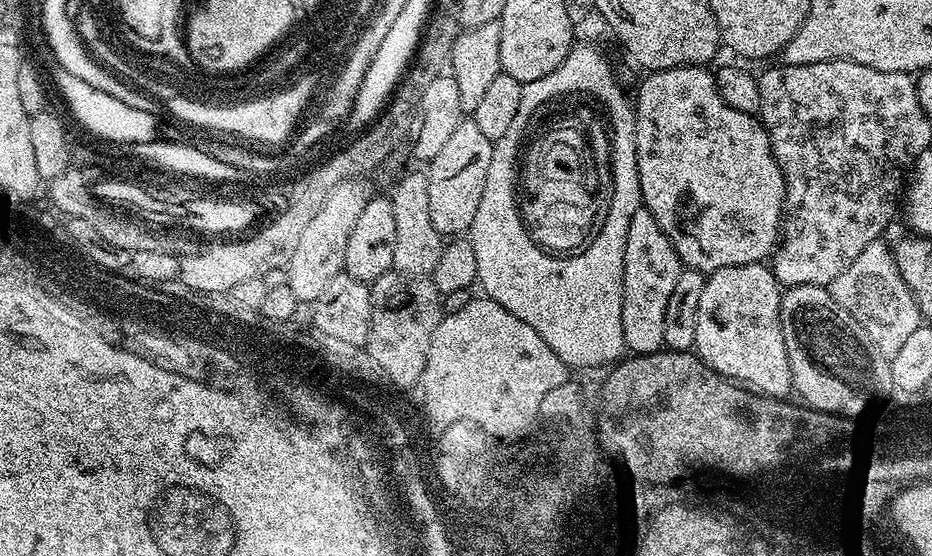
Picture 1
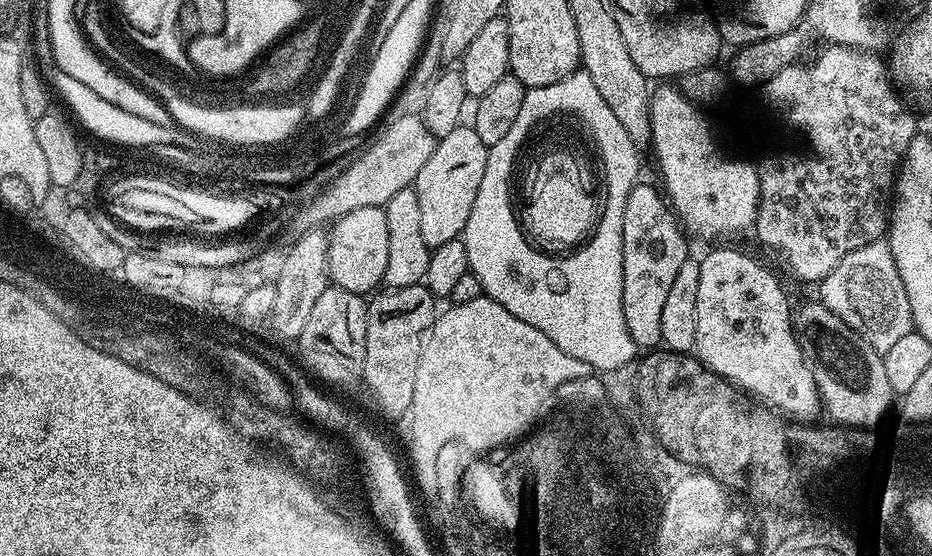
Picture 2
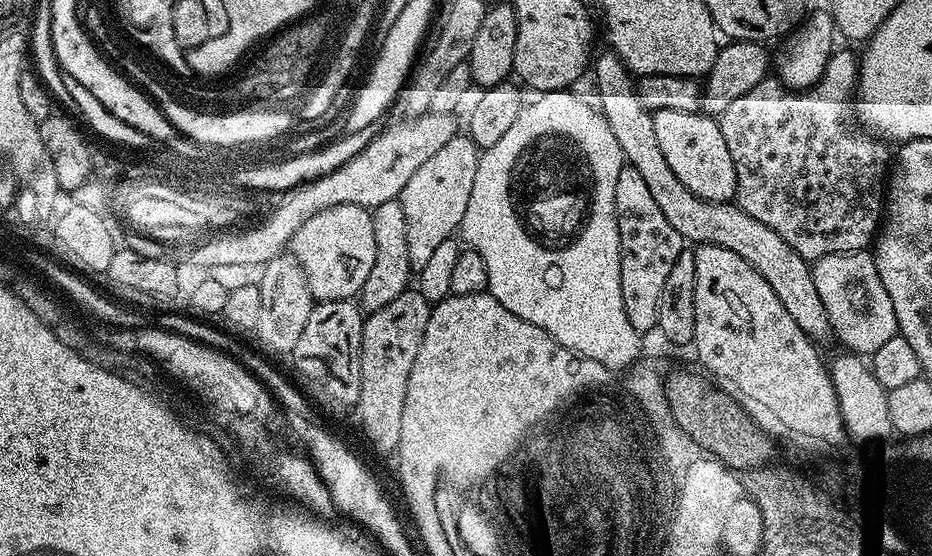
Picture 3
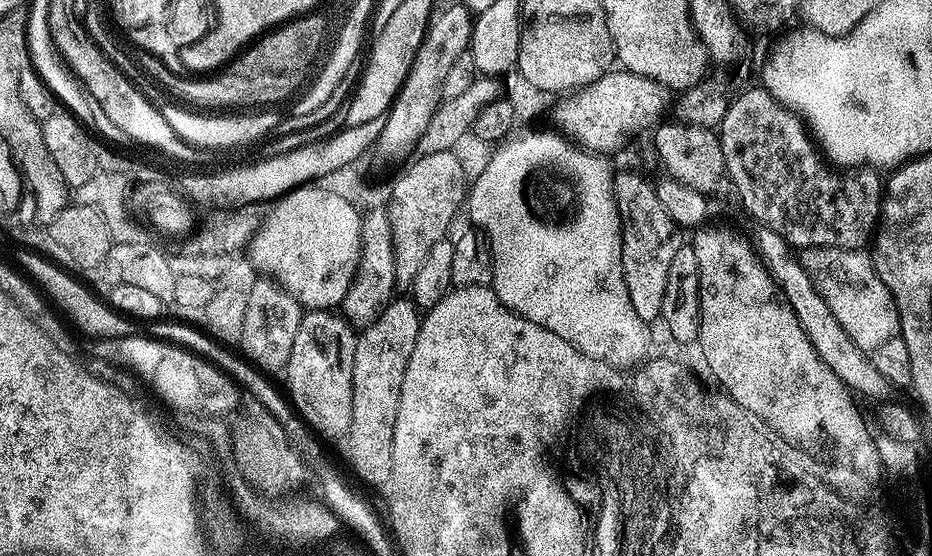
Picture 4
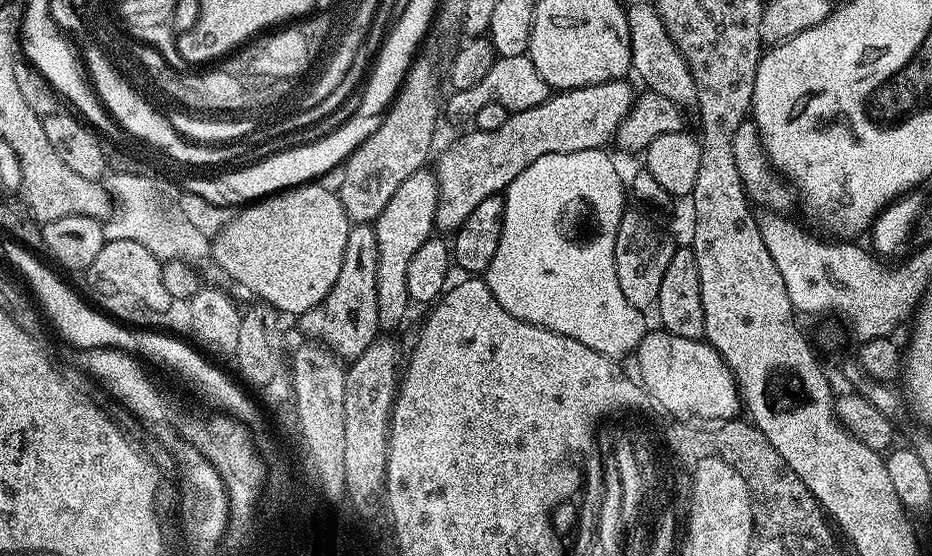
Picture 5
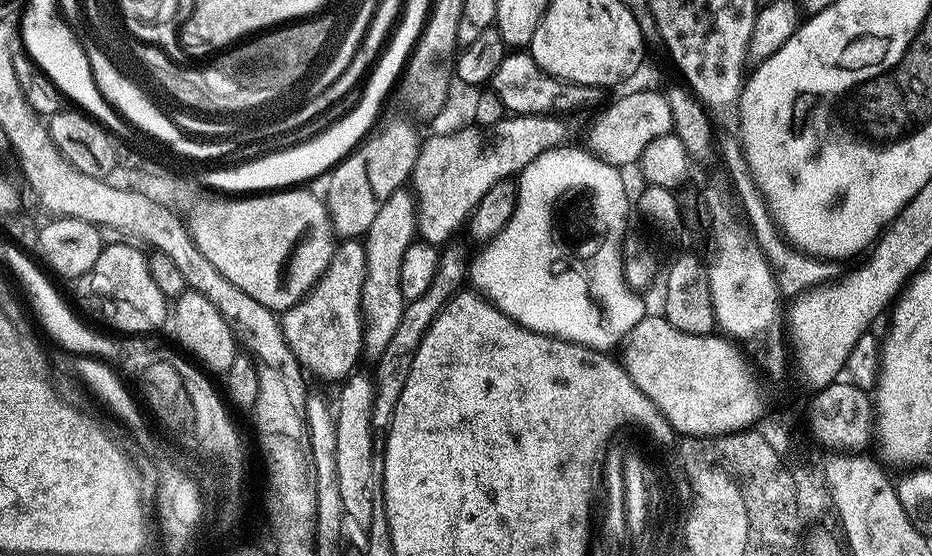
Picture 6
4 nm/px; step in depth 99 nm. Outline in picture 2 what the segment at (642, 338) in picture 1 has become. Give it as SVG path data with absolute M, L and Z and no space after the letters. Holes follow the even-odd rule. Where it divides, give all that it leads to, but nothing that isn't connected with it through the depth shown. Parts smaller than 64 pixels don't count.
M644 183L633 186L630 198L626 198L626 210L622 210L622 314L626 317L626 330L630 330L630 338L634 338L637 349L656 350L661 347L662 309L670 285L674 283L682 262L690 259L690 252L686 233L661 189Z

